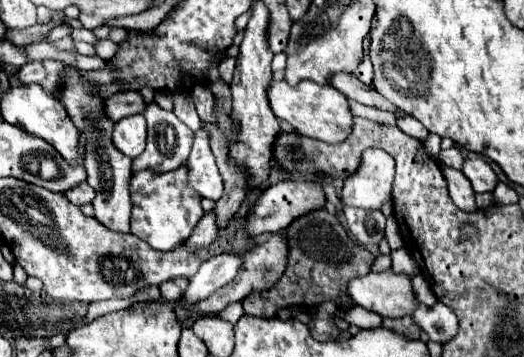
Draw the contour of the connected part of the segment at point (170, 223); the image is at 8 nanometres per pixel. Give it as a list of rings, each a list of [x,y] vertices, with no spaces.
[[[187,165],[163,175],[153,175],[149,171],[135,173],[131,177],[131,201],[131,233],[159,251],[169,251],[183,243],[205,213],[201,209],[201,197],[187,185]]]

